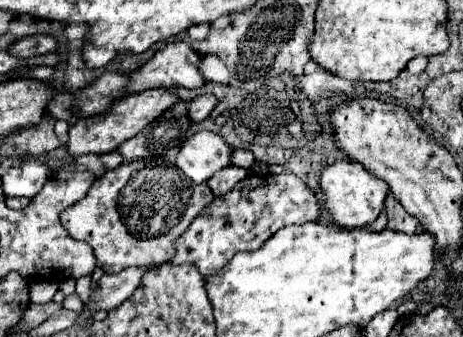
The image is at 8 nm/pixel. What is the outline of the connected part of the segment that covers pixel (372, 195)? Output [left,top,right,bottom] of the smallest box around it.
[320,161,388,229]

